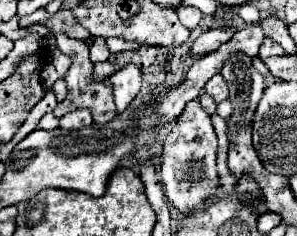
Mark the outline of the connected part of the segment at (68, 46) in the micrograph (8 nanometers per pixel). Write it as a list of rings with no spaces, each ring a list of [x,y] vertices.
[[[62,32],[54,34],[54,38],[56,38],[56,46],[58,46],[60,52],[64,52],[68,56],[74,56],[74,62],[72,62],[72,66],[70,66],[66,78],[64,78],[66,84],[68,84],[68,96],[66,96],[66,100],[62,104],[56,106],[54,114],[68,114],[72,110],[86,108],[86,110],[92,112],[92,118],[94,118],[96,124],[110,122],[118,114],[116,112],[116,106],[114,106],[114,98],[112,98],[112,84],[108,80],[92,80],[94,78],[94,72],[92,72],[94,70],[94,64],[88,58],[86,44],[80,42],[80,40],[72,40],[72,38],[68,38]]]

